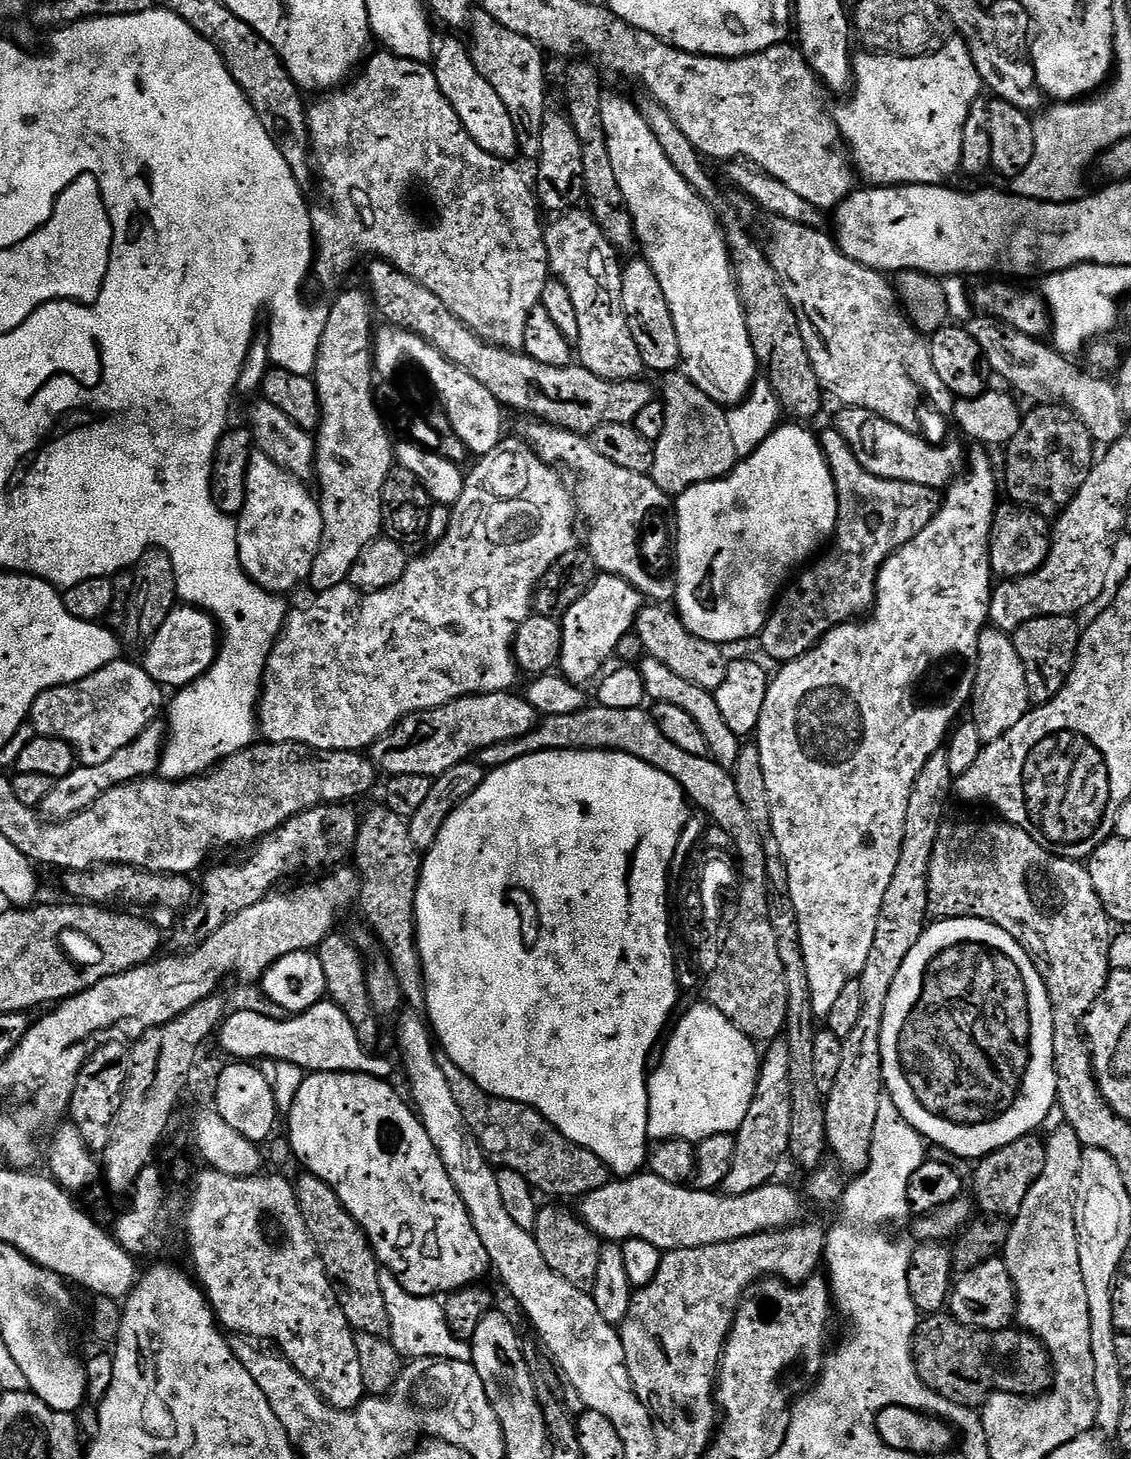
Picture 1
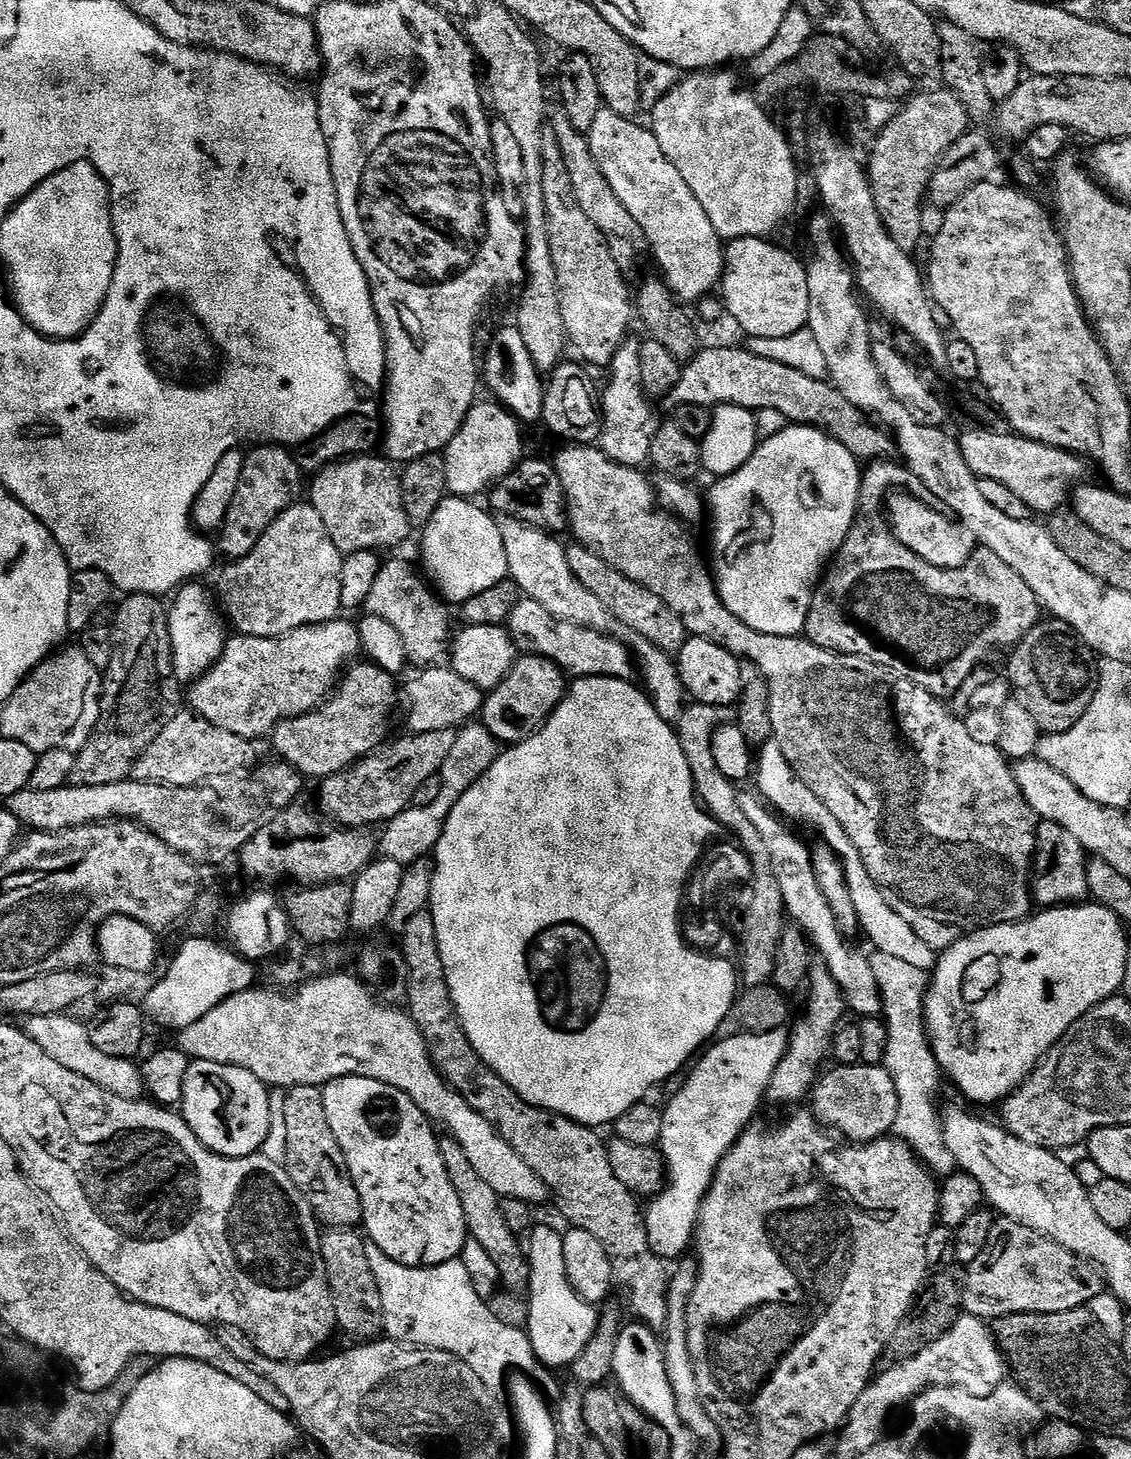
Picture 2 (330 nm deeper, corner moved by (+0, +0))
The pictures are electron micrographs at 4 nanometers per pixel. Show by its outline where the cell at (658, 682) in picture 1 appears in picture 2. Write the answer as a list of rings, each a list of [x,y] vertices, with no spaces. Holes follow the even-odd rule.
[[[527,598],[516,603],[508,615],[506,627],[517,653],[554,662],[569,677],[604,676],[607,680],[631,681],[633,653],[625,641],[623,644],[615,640],[615,635],[556,620],[546,606],[538,606],[538,602]]]

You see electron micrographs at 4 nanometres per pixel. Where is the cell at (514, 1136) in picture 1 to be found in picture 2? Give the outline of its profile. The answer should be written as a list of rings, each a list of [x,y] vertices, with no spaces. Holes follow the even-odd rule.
[[[431,911],[414,914],[414,918],[410,918],[410,922],[406,922],[406,926],[399,929],[398,936],[400,936],[398,947],[404,953],[404,967],[408,981],[406,1011],[418,1026],[426,1042],[433,1066],[440,1071],[445,1082],[455,1092],[462,1098],[466,1098],[466,1102],[470,1102],[470,1106],[474,1106],[474,1110],[478,1110],[478,1114],[482,1114],[482,1118],[486,1118],[486,1122],[494,1126],[494,1130],[511,1146],[514,1154],[518,1154],[518,1158],[522,1158],[522,1162],[526,1162],[526,1166],[530,1166],[530,1170],[534,1170],[538,1178],[542,1178],[542,1182],[548,1187],[551,1199],[553,1201],[556,1199],[561,1214],[569,1220],[567,1223],[573,1228],[581,1228],[587,1230],[589,1234],[594,1234],[594,1238],[598,1238],[598,1242],[606,1246],[606,1254],[610,1254],[612,1263],[613,1281],[619,1287],[621,1284],[629,1292],[628,1304],[632,1307],[634,1314],[632,1316],[655,1330],[663,1329],[668,1323],[670,1268],[665,1261],[654,1254],[650,1246],[641,1201],[633,1192],[626,1190],[622,1182],[618,1182],[618,1177],[610,1166],[610,1154],[605,1137],[600,1137],[595,1127],[579,1124],[577,1120],[571,1120],[556,1112],[548,1112],[545,1108],[525,1102],[489,1064],[481,1060],[474,1046],[470,1046],[452,1001],[448,985],[449,976],[446,974],[446,966],[442,966],[438,930],[434,926]]]

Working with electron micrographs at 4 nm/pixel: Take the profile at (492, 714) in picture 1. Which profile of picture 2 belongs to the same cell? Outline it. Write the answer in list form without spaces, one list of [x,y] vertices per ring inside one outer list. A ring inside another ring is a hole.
[[[356,662],[343,673],[338,687],[325,699],[318,708],[311,712],[284,720],[270,734],[272,748],[277,752],[283,763],[289,764],[301,777],[316,776],[323,778],[344,772],[358,761],[363,760],[371,752],[376,751],[389,739],[388,719],[392,716],[396,704],[398,708],[398,688],[396,692],[397,677],[391,672],[382,670],[377,664],[371,662]]]

